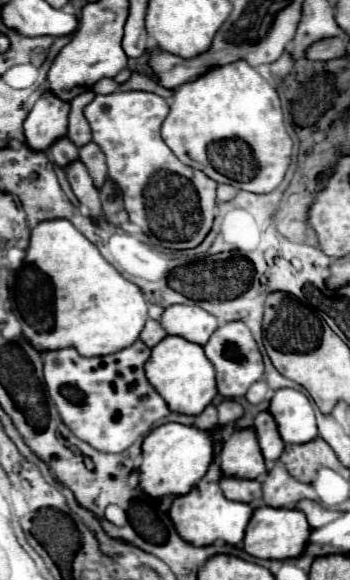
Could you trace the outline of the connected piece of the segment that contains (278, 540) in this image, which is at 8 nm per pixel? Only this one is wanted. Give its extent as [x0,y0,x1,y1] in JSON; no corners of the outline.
[244,506,312,560]

